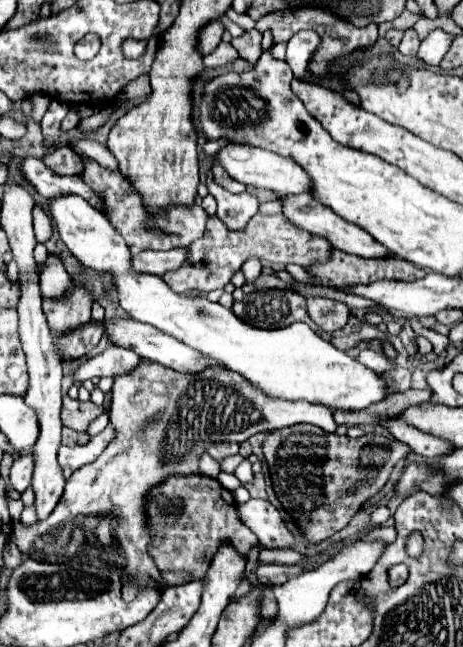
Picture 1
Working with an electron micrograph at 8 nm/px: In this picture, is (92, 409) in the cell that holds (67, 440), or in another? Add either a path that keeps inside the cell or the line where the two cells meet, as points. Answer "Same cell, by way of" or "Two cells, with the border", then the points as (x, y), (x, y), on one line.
Two cells, with the border (63, 427), (71, 428), (76, 432), (88, 431)

